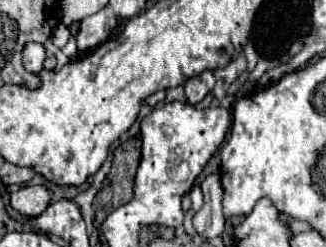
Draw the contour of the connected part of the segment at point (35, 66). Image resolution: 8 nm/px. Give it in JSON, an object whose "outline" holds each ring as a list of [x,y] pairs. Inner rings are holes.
{"outline":[[[28,43],[22,51],[22,59],[24,59],[24,69],[30,73],[38,73],[42,69],[42,63],[46,59],[44,47],[40,43]]]}

